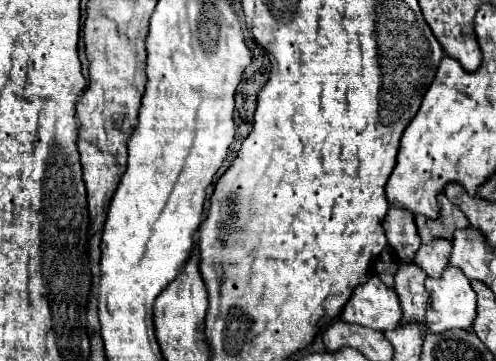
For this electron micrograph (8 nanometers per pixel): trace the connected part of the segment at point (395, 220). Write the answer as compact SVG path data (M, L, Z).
M392 204L384 220L384 230L386 230L390 246L396 250L400 260L412 260L414 252L420 246L420 236L416 232L414 214L406 208Z

